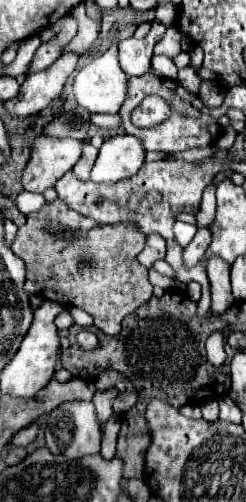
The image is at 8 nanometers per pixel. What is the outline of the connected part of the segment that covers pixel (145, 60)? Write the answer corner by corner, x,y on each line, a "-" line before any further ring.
153,22
151,32
145,38
141,40
127,38
119,42
119,62
129,76
141,76
151,68
153,46
163,34
165,34
165,26

